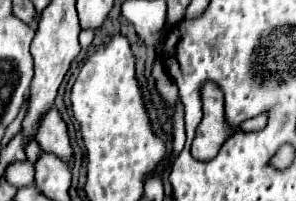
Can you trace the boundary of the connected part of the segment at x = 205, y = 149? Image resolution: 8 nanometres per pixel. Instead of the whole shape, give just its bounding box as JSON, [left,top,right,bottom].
[192,84,230,160]

